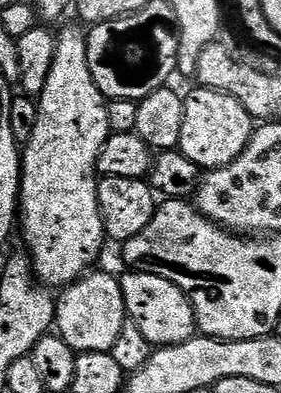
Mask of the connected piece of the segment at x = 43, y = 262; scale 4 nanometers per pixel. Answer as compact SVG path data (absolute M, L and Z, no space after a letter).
M65 27L55 35L57 48L55 49L55 61L51 61L51 73L47 73L47 85L43 85L43 93L37 99L37 120L35 121L35 133L31 133L31 137L23 145L21 151L21 193L19 196L19 235L25 238L24 250L27 252L30 263L33 264L33 273L44 286L50 289L64 289L70 283L77 282L82 275L86 274L94 266L93 262L101 255L101 250L107 244L107 236L105 226L103 225L103 217L99 213L99 201L97 200L97 184L99 176L97 173L97 162L99 161L99 153L103 149L103 145L108 141L111 134L107 125L107 109L106 98L101 94L100 89L95 85L95 81L91 77L91 69L87 65L87 45L85 44L87 35L83 30L77 27Z

